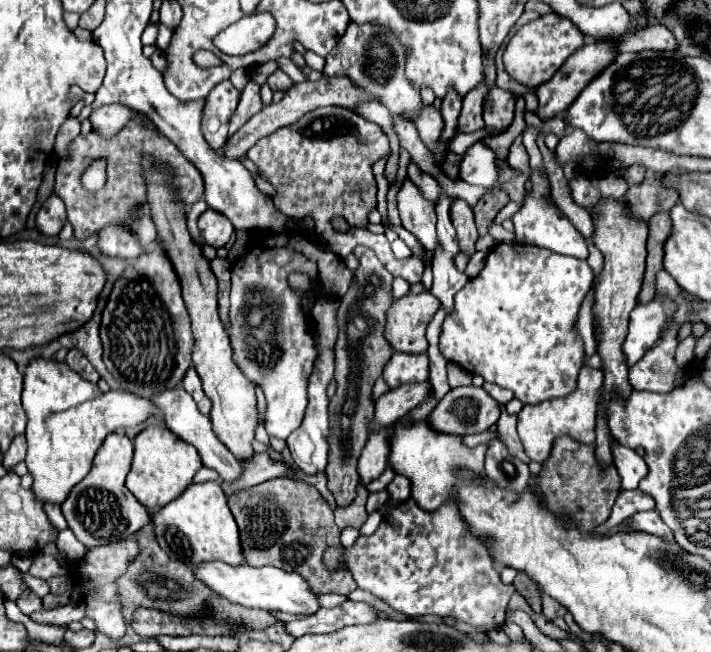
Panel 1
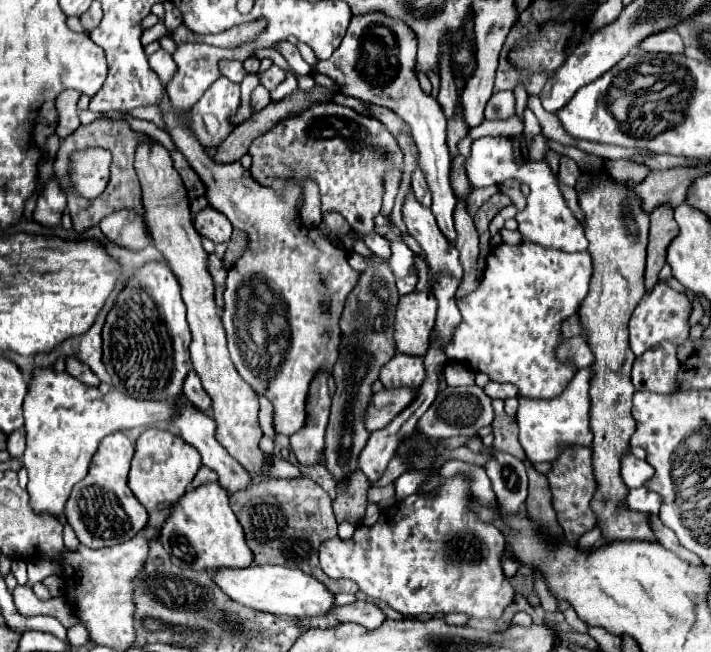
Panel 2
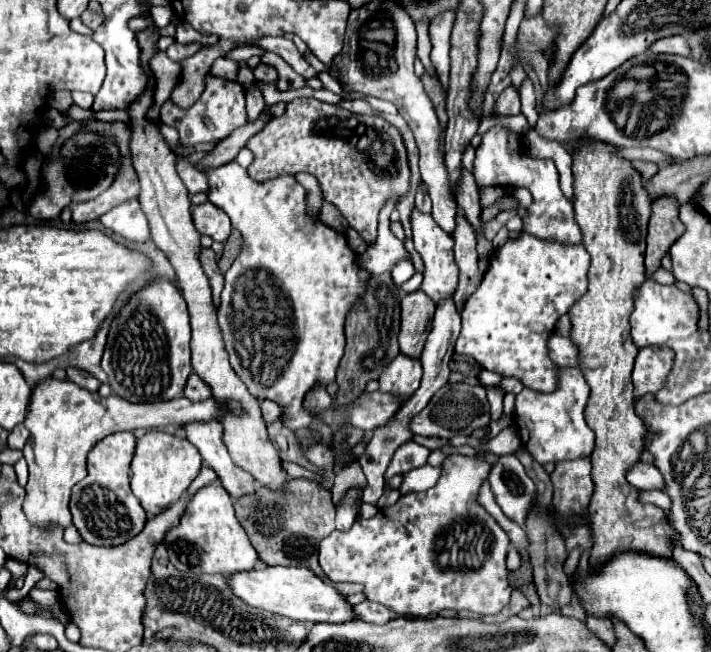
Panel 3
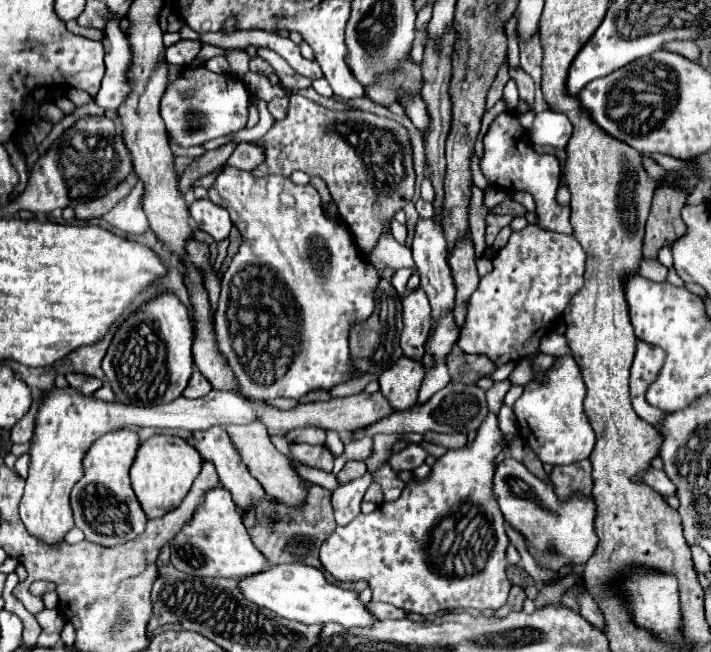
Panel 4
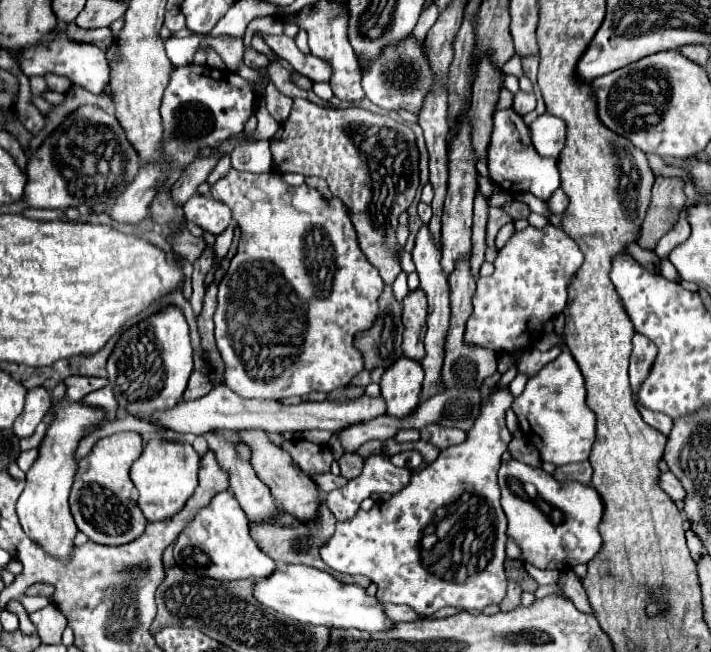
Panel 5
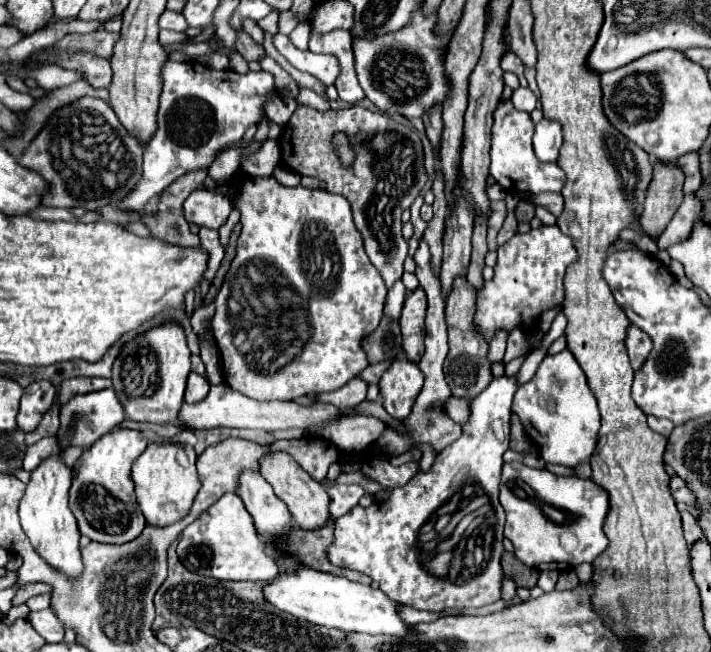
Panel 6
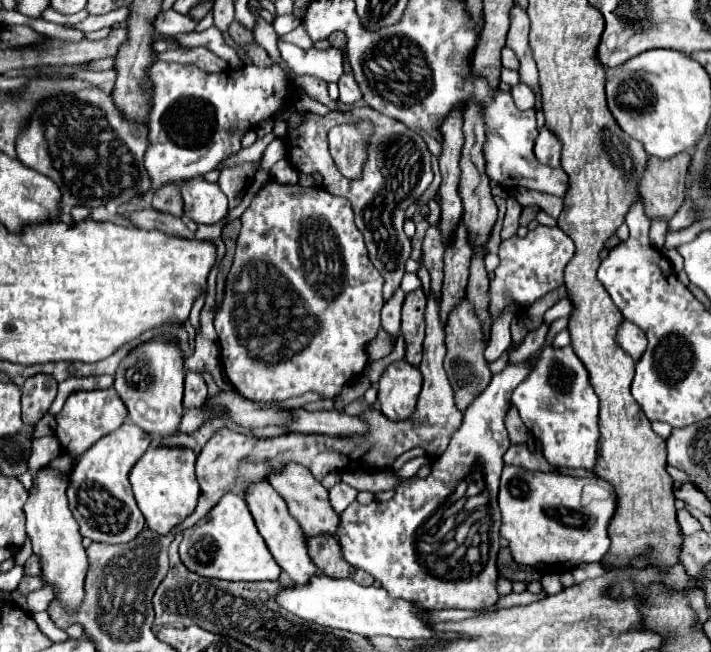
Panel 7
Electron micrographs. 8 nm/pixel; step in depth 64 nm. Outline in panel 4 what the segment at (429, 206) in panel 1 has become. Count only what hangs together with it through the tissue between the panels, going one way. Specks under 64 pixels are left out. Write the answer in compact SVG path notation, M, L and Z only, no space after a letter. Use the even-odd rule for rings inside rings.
M418 218L412 252L414 252L416 272L420 274L420 280L422 280L420 288L428 294L428 300L432 306L432 324L434 324L436 318L444 314L444 310L450 310L454 306L454 294L456 294L452 270L448 264L448 244L444 238L444 230L440 224L434 222L434 218Z

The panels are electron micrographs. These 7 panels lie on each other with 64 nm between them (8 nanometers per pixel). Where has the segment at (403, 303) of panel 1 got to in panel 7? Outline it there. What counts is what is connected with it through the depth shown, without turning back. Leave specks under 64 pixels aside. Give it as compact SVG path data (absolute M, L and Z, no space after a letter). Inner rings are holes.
M422 288L406 294L402 306L402 336L406 340L406 360L412 366L418 366L422 360L424 308L426 308L426 294Z

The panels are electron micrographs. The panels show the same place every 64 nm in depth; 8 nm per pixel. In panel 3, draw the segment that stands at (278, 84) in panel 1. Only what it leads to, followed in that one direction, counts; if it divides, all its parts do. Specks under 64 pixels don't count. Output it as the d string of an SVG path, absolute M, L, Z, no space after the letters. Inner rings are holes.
M260 64L258 68L254 68L254 76L260 82L272 82L272 84L276 84L276 80L278 80L278 74L276 74L274 66L266 66L266 64Z

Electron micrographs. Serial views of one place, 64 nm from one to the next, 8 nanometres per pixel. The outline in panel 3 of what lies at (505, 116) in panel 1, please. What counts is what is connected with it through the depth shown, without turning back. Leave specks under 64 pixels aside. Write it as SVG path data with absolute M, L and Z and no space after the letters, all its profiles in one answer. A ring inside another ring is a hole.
M514 86L506 88L494 102L492 108L494 116L512 116L512 114L520 114L520 96L514 90Z

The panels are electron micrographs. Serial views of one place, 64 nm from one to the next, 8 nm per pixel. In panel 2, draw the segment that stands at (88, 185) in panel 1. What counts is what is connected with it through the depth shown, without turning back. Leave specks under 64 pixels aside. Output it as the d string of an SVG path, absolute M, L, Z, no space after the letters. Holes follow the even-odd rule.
M96 148L78 152L72 156L74 168L70 172L70 178L74 178L74 188L78 194L86 198L94 198L104 192L108 178L110 178L110 152Z

